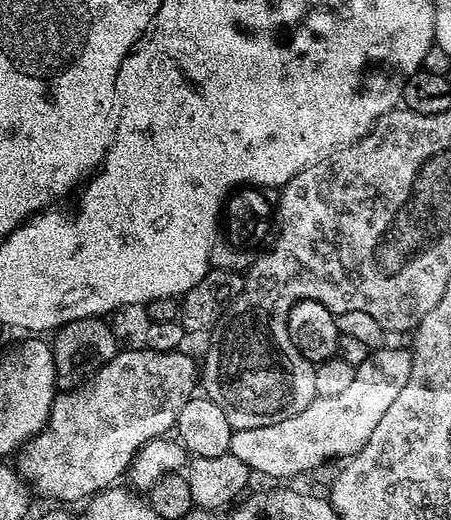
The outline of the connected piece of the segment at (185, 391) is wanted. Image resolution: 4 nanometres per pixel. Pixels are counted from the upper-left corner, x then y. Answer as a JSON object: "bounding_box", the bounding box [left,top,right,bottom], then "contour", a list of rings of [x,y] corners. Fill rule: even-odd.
{"bounding_box":[17,348,197,504],"contour":[[[127,348],[120,349],[118,354],[113,355],[110,360],[103,365],[100,370],[96,370],[94,374],[90,375],[82,384],[76,385],[71,388],[68,394],[60,393],[56,397],[55,403],[51,406],[51,411],[47,417],[47,422],[43,425],[42,430],[38,430],[32,438],[27,439],[17,451],[17,469],[20,478],[27,483],[28,487],[40,490],[47,498],[56,498],[56,503],[67,504],[63,502],[75,502],[86,500],[93,494],[99,493],[100,490],[106,490],[109,486],[114,486],[120,481],[119,478],[128,473],[131,468],[132,462],[135,461],[139,450],[147,442],[151,442],[154,438],[164,437],[175,425],[177,416],[181,412],[181,408],[185,408],[185,404],[197,390],[197,362],[190,358],[189,355],[183,354],[184,352],[153,352],[146,348],[138,348],[139,350],[127,350]]]}

